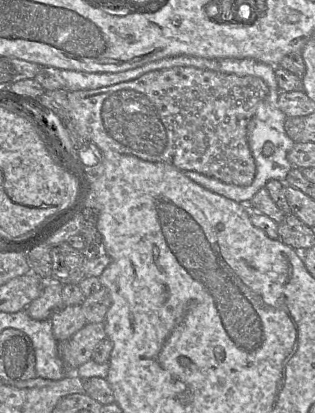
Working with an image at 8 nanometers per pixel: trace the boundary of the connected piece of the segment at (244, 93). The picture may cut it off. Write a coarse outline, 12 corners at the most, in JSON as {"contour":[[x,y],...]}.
{"contour":[[183,66],[68,92],[75,131],[249,186],[259,77]]}

